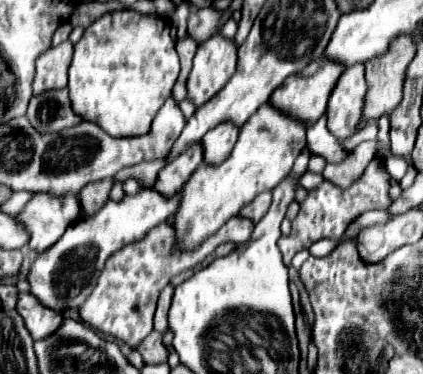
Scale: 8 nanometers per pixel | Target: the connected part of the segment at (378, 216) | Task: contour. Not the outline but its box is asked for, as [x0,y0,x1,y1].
[344,209,394,237]

